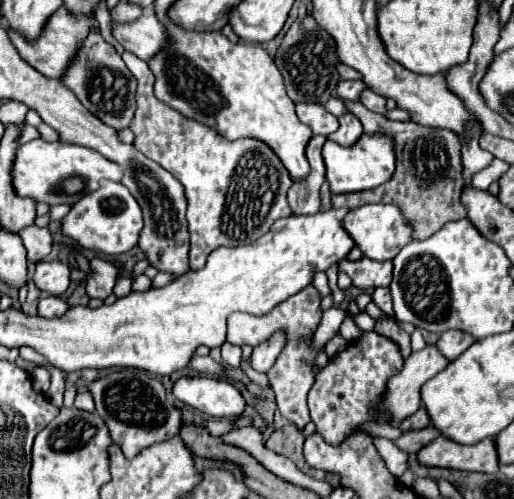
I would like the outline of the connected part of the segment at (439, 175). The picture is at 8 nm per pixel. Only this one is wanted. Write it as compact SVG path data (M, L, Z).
M339 98L345 108L355 114L365 132L385 132L395 138L397 148L397 170L393 178L379 188L355 192L355 194L337 194L333 196L333 208L347 208L353 210L363 204L395 204L399 206L401 214L405 214L407 222L413 226L413 238L425 240L441 226L445 226L451 220L465 216L465 206L461 206L461 190L463 190L463 176L461 176L461 142L451 130L437 130L437 128L425 128L415 122L391 122L381 114L375 114L367 110L361 102L345 102Z

